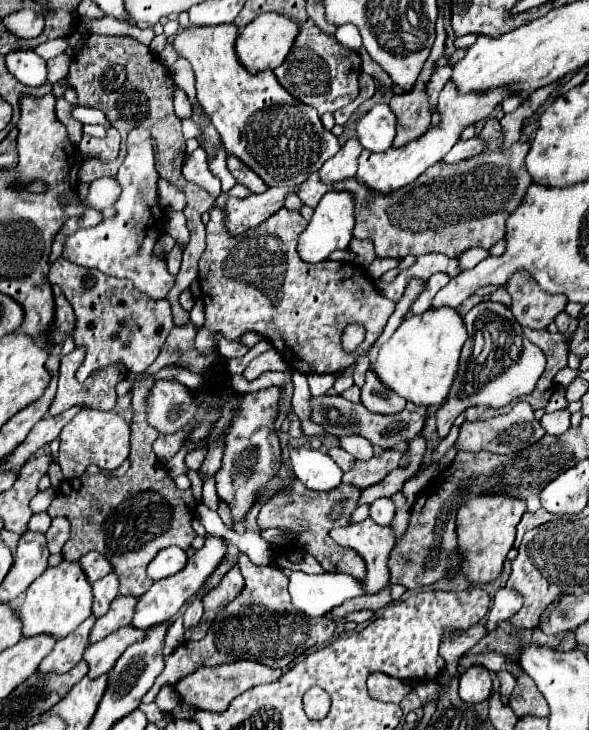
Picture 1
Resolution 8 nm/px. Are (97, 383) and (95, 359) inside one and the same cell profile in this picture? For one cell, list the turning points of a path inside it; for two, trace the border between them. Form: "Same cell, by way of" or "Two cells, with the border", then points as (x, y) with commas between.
Two cells, with the border (77, 347), (85, 346), (84, 361), (76, 372), (76, 378), (80, 382), (84, 382), (95, 371), (106, 369), (112, 364), (123, 364), (129, 371)

